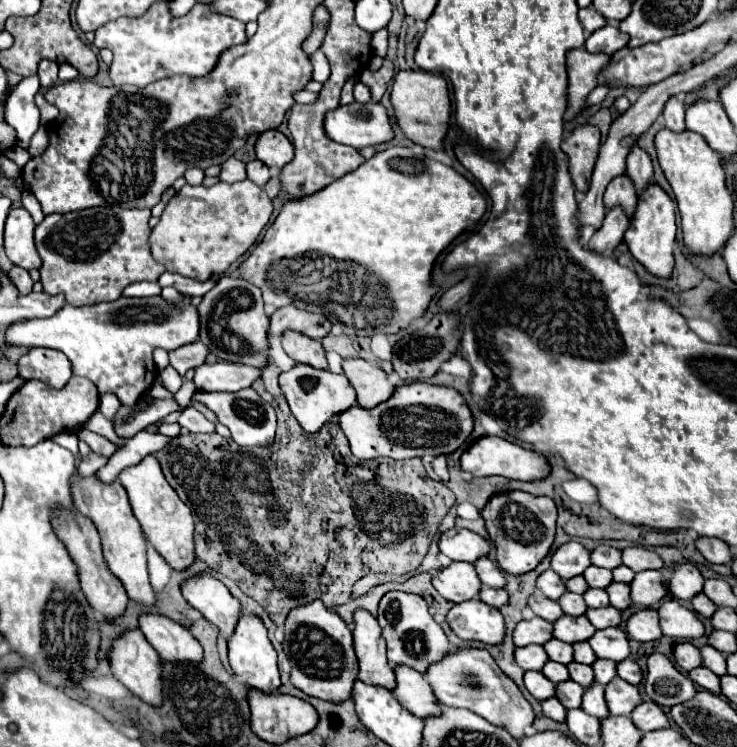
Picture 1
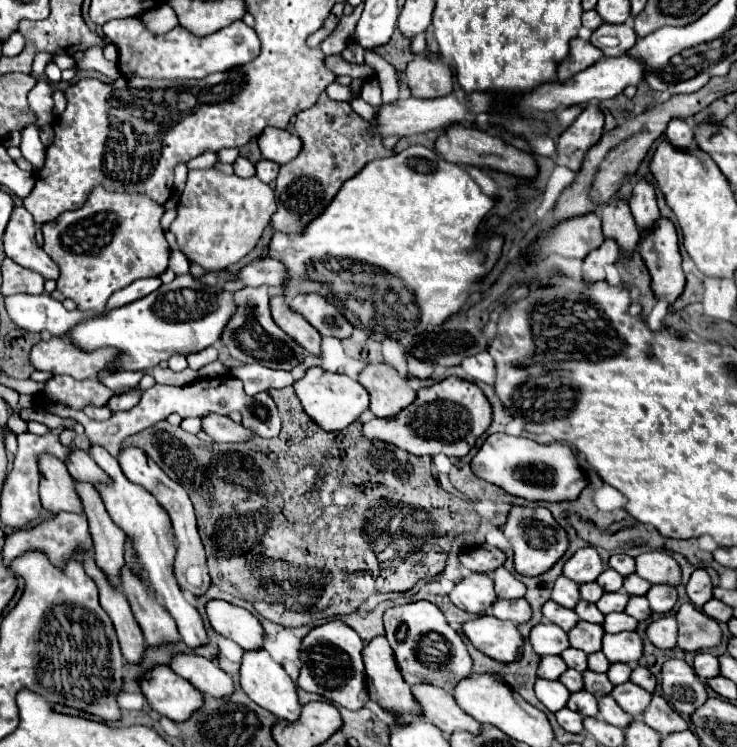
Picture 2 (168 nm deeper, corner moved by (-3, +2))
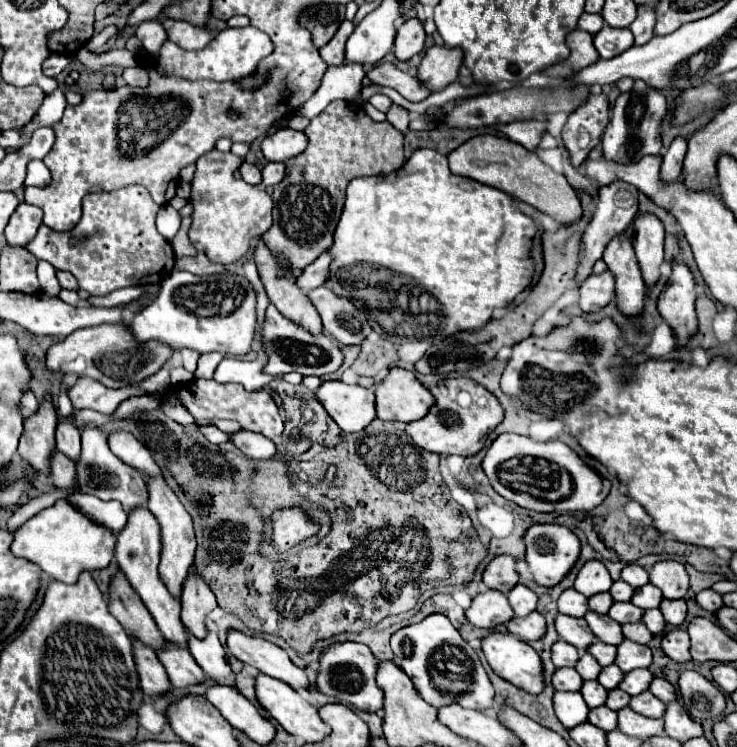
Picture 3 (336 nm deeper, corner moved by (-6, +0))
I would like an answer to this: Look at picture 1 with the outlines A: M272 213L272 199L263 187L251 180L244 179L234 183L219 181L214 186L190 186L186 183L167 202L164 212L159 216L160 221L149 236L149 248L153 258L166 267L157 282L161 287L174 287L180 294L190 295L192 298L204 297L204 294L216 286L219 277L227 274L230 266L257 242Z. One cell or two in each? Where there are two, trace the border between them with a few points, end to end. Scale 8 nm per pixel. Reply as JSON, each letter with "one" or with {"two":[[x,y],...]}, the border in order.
{"A":{"two":[[166,270],[178,271],[184,276],[200,280],[213,276],[218,277]]}}

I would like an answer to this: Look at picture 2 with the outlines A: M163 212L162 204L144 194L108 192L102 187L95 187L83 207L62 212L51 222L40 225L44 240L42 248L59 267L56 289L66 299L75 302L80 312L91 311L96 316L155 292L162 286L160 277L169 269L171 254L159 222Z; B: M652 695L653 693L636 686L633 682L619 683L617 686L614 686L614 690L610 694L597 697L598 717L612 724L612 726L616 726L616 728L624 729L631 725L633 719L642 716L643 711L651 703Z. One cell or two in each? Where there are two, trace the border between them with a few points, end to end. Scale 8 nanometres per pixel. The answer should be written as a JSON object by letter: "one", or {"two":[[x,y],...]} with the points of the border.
{"A":{"two":[[159,277],[143,277],[118,289],[108,298],[106,310]]},"B":{"two":[[610,693],[614,701],[634,718]]}}

